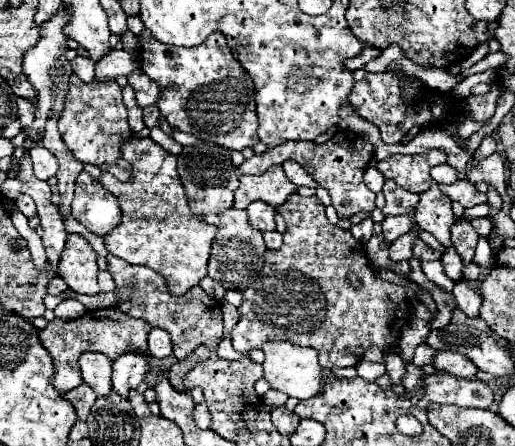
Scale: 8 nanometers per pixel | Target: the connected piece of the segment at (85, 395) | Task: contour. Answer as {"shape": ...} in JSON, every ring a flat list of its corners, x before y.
{"shape":[[82,383,82,385,78,385,76,389,64,393,64,399,74,405,74,409,76,409,76,413,78,413,78,419,84,421,84,419,88,417,90,409,92,409,94,401,96,401,96,393,92,393,92,389,88,389,88,385]]}

